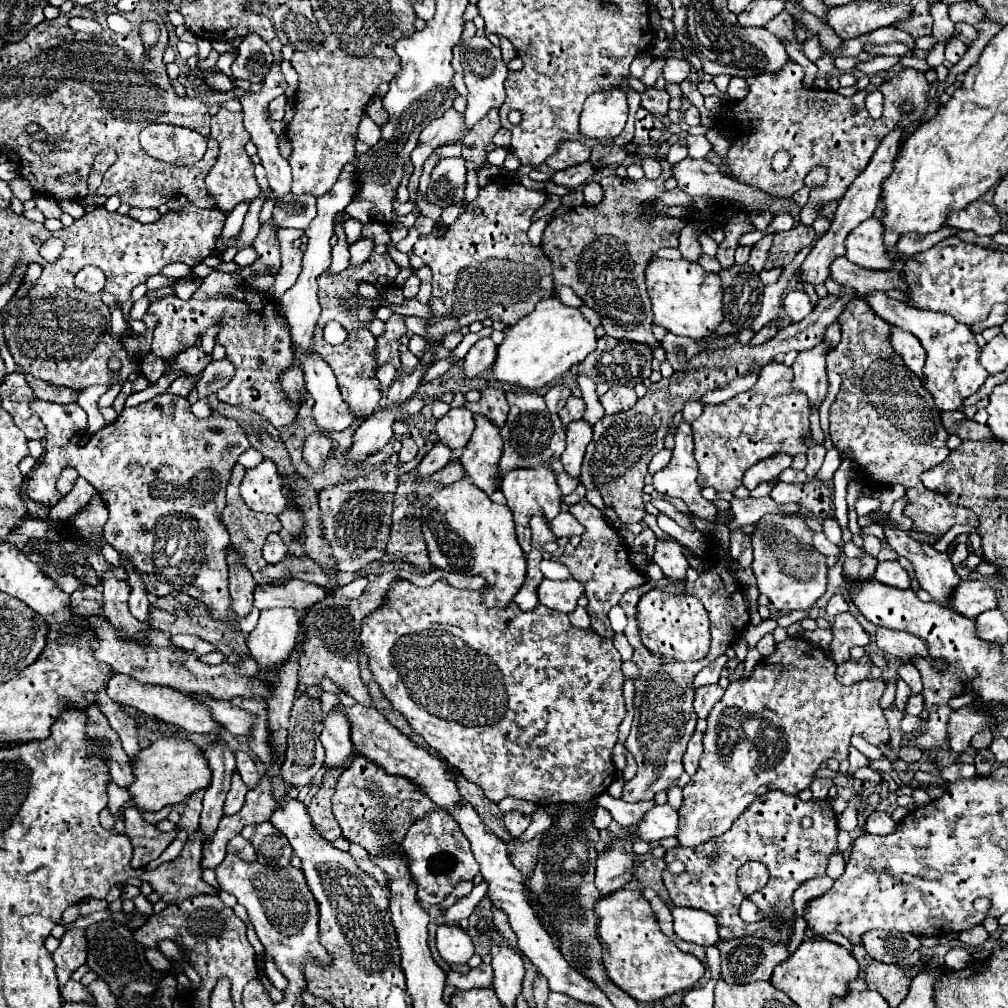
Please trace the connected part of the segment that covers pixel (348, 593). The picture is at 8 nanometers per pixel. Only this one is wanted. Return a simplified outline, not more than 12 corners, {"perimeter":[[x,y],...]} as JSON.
{"perimeter":[[366,578],[336,588],[332,594],[336,598],[356,600],[366,588]]}

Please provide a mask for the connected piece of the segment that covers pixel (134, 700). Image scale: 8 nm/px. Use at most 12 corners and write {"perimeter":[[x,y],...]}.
{"perimeter":[[114,674],[114,702],[186,732],[222,726],[190,694]]}

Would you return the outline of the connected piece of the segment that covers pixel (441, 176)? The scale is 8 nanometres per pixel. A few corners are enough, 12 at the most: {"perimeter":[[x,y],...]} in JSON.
{"perimeter":[[462,156],[440,160],[428,202],[442,210],[464,202],[468,168]]}

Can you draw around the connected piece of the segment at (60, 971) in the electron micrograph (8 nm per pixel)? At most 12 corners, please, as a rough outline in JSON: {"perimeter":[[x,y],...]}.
{"perimeter":[[80,928],[66,930],[54,956],[64,986],[86,962],[86,938]]}

